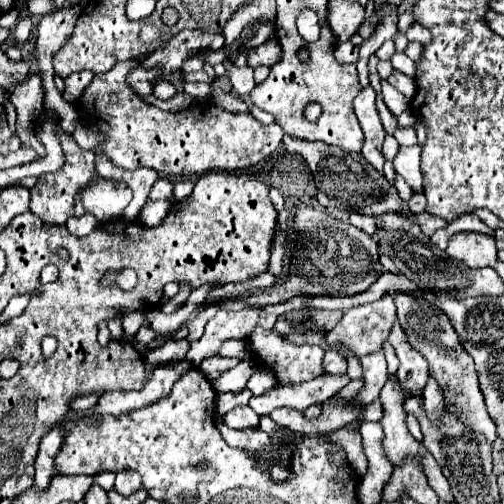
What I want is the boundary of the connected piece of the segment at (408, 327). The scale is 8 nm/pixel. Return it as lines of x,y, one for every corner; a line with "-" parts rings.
394,295
394,301
398,309
398,321
400,327
404,327
408,343
424,355
430,367
430,375
438,381
442,389
446,411
456,415
458,419
464,419
464,425
468,429
482,433
488,443
494,443
497,438
496,425
484,407
484,395
480,391
476,367
472,365
472,357
468,357
468,351
464,351
448,317
436,305
420,303
410,295

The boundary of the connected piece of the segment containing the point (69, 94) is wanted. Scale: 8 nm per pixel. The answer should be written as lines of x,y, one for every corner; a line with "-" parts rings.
80,71
80,73
74,73
74,75
68,75
66,79
64,79
64,99
68,101
68,103
74,103
76,101
76,97
80,97
80,93
88,87
88,83
92,81
92,73
90,71

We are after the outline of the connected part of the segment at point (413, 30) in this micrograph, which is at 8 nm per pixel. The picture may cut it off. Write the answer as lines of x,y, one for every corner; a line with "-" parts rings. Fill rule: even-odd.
416,23
414,27
410,27
408,33
406,33
406,37
408,37
408,41
416,41
416,43
420,43
420,45
428,45
428,43
432,41
430,31
428,31
426,27
422,27
420,23

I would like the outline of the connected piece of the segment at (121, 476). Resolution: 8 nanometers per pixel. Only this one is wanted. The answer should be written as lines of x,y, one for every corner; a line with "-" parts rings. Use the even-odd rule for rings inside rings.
120,471
116,475
116,491
122,495
122,497
130,497
134,495
138,489
142,489
142,481
140,481
140,475
136,471

